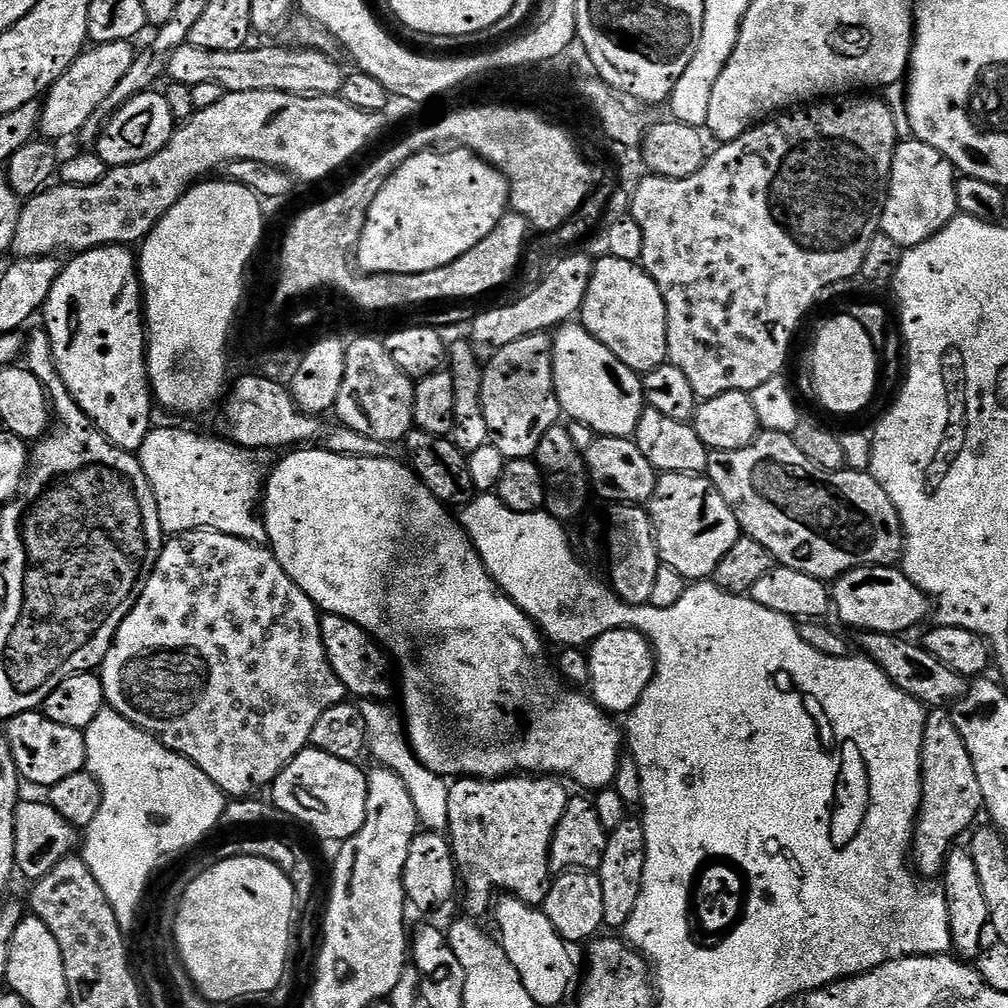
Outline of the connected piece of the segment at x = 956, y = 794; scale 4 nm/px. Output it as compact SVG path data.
M947 711L928 712L928 721L924 727L920 773L922 799L920 813L916 815L910 852L921 877L939 877L944 871L949 852L959 841L956 839L977 823L976 815L981 815L984 807L982 790L978 787L978 774L974 774L974 762L970 762L970 750L966 750L966 742L962 742L962 734L958 734L958 726L954 726L952 717Z

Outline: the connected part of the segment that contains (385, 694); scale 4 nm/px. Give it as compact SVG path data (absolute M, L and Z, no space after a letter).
M321 615L320 629L322 630L322 646L326 650L326 658L330 662L330 666L334 670L334 674L338 674L338 678L342 682L345 693L349 697L355 698L357 701L376 700L391 701L392 696L392 672L394 676L394 664L390 659L389 653L364 629L354 622L350 622L341 616Z

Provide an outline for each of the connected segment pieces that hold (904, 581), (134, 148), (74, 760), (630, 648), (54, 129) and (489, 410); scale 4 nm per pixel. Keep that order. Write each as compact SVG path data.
M877 566L874 568L855 568L845 576L840 577L831 585L832 608L840 615L840 620L857 633L877 632L887 636L908 634L911 628L916 628L924 619L930 616L930 601L928 595L903 571L896 566Z
M163 91L139 92L110 117L104 126L104 133L94 145L94 151L102 158L105 166L142 162L158 154L158 150L170 142L177 124L178 121L170 114L170 102L166 102Z
M43 711L23 712L7 721L6 739L10 746L10 754L14 754L14 762L20 771L21 781L37 784L41 790L53 788L62 778L70 778L70 774L85 771L88 763L86 754L86 738L79 728L61 726L59 722L50 722Z
M619 628L597 636L587 649L587 654L592 675L590 681L592 699L609 714L631 712L656 674L656 653L652 651L652 643L633 628Z
M127 40L97 44L81 52L78 59L54 82L42 100L40 110L39 135L49 142L61 142L79 137L82 126L86 126L86 118L102 106L109 94L114 94L114 86L122 82L126 70L130 70L134 59L133 45Z
M539 332L518 338L518 342L510 342L510 346L502 346L483 365L482 378L482 418L486 418L486 430L491 444L502 450L505 461L527 460L535 457L538 442L546 435L546 430L557 427L561 419L560 403L554 390L552 377L552 336L548 332Z

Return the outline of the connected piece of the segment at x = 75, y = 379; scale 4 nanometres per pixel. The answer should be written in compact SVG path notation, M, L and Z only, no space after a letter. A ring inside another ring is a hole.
M107 244L101 248L91 248L85 252L77 252L71 257L69 264L65 263L61 267L58 278L54 282L54 286L50 286L50 294L46 298L42 309L42 317L44 316L43 331L48 333L50 338L50 346L54 350L54 360L56 369L62 378L62 382L66 386L69 396L74 398L74 402L81 410L88 415L95 428L108 439L114 446L118 446L122 450L136 454L139 453L142 442L146 442L148 433L154 427L152 421L152 408L154 409L154 398L150 393L150 385L148 383L148 366L146 363L146 329L144 326L144 318L142 312L142 293L140 291L140 274L138 271L138 256L131 247L123 244Z

